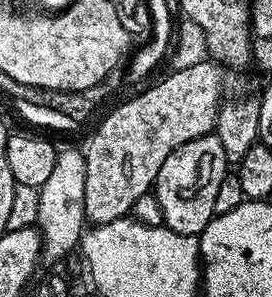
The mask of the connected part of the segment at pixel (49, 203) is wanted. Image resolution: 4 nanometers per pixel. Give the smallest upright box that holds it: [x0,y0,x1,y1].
[36,148,86,262]

